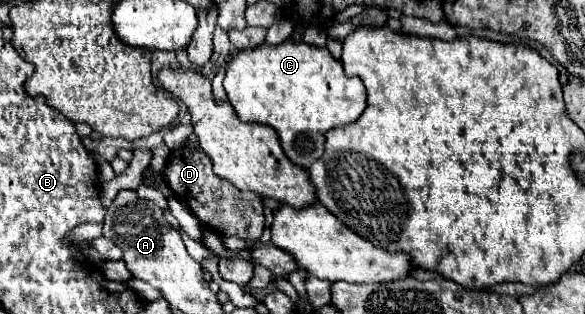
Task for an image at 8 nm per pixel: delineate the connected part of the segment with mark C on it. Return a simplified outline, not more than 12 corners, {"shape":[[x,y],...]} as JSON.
{"shape":[[326,47],[238,51],[224,89],[310,167],[366,87]]}

